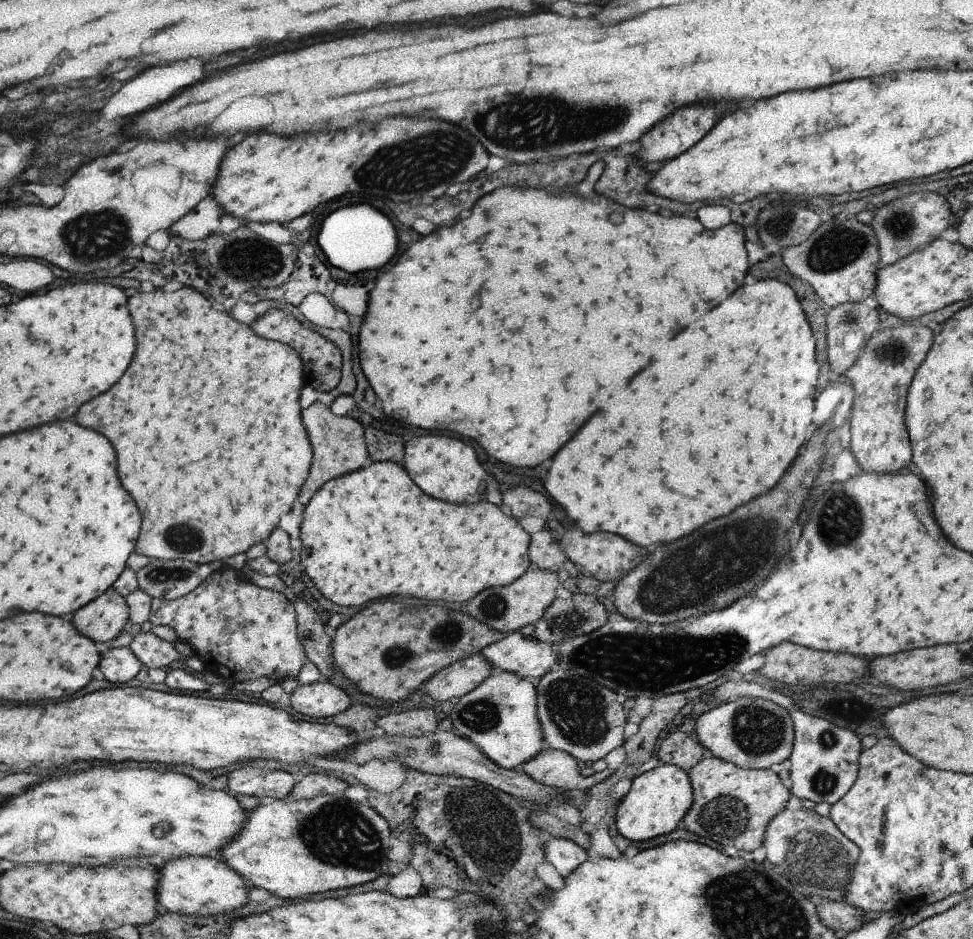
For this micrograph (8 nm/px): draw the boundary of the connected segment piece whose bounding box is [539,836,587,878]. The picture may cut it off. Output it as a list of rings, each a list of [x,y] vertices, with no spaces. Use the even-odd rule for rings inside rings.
[[[551,836],[539,846],[541,846],[541,854],[543,854],[545,862],[549,862],[561,878],[567,876],[567,872],[571,872],[575,868],[575,864],[581,864],[583,860],[587,860],[587,854],[583,852],[583,848],[579,848],[569,838]]]

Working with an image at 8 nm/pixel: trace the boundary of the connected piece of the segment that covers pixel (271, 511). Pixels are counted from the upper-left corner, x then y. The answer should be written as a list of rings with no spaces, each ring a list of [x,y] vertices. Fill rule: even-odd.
[[[153,288],[151,292],[137,290],[131,298],[127,298],[127,312],[135,328],[135,352],[133,352],[131,364],[107,392],[81,404],[75,414],[75,422],[79,426],[91,428],[103,434],[113,446],[119,482],[129,492],[129,496],[133,498],[133,502],[137,504],[141,512],[141,530],[139,530],[139,538],[135,542],[133,552],[143,554],[151,560],[185,560],[195,564],[211,564],[211,562],[227,560],[229,556],[245,552],[249,546],[265,540],[269,532],[277,526],[279,516],[291,508],[291,502],[295,500],[299,492],[299,484],[303,484],[309,470],[309,462],[311,462],[311,448],[299,420],[297,396],[303,382],[303,376],[301,376],[303,362],[299,360],[299,354],[287,344],[269,342],[255,336],[249,326],[239,324],[227,314],[213,310],[211,304],[213,302],[207,300],[201,292],[197,290],[193,292],[189,288],[181,288],[175,292],[163,292],[161,288]]]

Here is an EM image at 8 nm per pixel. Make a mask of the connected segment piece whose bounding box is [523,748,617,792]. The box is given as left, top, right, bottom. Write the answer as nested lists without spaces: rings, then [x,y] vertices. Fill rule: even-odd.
[[[547,748],[545,752],[537,754],[535,758],[523,764],[523,774],[537,784],[571,792],[571,790],[585,790],[585,788],[597,786],[613,772],[617,772],[617,760],[611,760],[611,764],[605,770],[583,776],[579,774],[579,768],[575,762],[577,760],[571,754]]]

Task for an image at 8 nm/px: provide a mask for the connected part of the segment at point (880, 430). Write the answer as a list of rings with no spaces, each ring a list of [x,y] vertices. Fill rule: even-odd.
[[[901,324],[895,328],[887,328],[887,330],[877,330],[865,344],[861,356],[857,358],[857,362],[845,372],[845,376],[853,382],[853,404],[851,404],[851,454],[857,460],[859,468],[863,470],[863,474],[899,474],[905,472],[905,468],[911,462],[911,442],[909,442],[909,434],[907,434],[907,426],[905,426],[905,392],[909,388],[911,376],[915,372],[915,368],[921,364],[931,338],[935,338],[935,334],[931,334],[931,330],[927,326],[911,326],[911,324]]]

